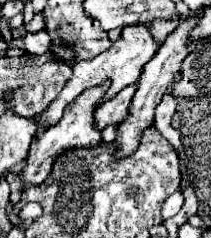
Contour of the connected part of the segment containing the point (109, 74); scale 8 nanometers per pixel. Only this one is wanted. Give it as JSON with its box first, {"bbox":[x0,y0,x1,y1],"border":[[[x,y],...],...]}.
{"bbox":[41,24,159,126],"border":[[[135,24],[135,28],[123,28],[121,36],[113,42],[113,46],[111,46],[109,50],[101,52],[99,56],[95,56],[95,58],[91,58],[91,60],[81,60],[81,62],[77,62],[77,64],[73,66],[73,76],[67,80],[67,84],[65,84],[65,88],[61,90],[59,98],[57,98],[55,102],[51,102],[51,106],[47,106],[47,110],[41,114],[43,124],[45,124],[45,126],[57,124],[57,120],[63,116],[65,106],[67,106],[71,100],[75,100],[83,90],[93,88],[93,86],[99,86],[99,84],[105,82],[105,80],[111,80],[111,88],[109,88],[109,92],[105,94],[105,100],[113,98],[121,88],[125,88],[125,86],[129,86],[129,84],[135,84],[137,78],[141,76],[143,66],[155,56],[157,48],[159,48],[159,44],[155,42],[155,38],[153,38],[153,34],[151,34],[151,26],[147,26],[147,24],[143,24],[143,26],[141,26],[141,24]]]}

